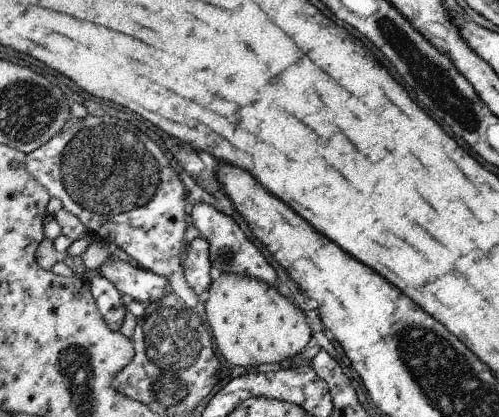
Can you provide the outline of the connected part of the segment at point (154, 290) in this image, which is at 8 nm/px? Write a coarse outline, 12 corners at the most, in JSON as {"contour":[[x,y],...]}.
{"contour":[[119,252],[101,274],[125,300],[157,302],[173,293],[165,276]]}

